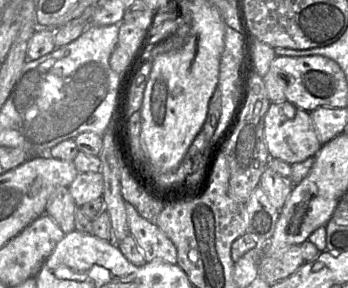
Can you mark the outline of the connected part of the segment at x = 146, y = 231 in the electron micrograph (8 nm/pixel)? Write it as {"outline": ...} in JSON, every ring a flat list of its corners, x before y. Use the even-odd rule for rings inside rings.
{"outline":[[124,203,129,233,144,254,146,262,176,264,177,252,172,241,156,226,142,218,135,207]]}

